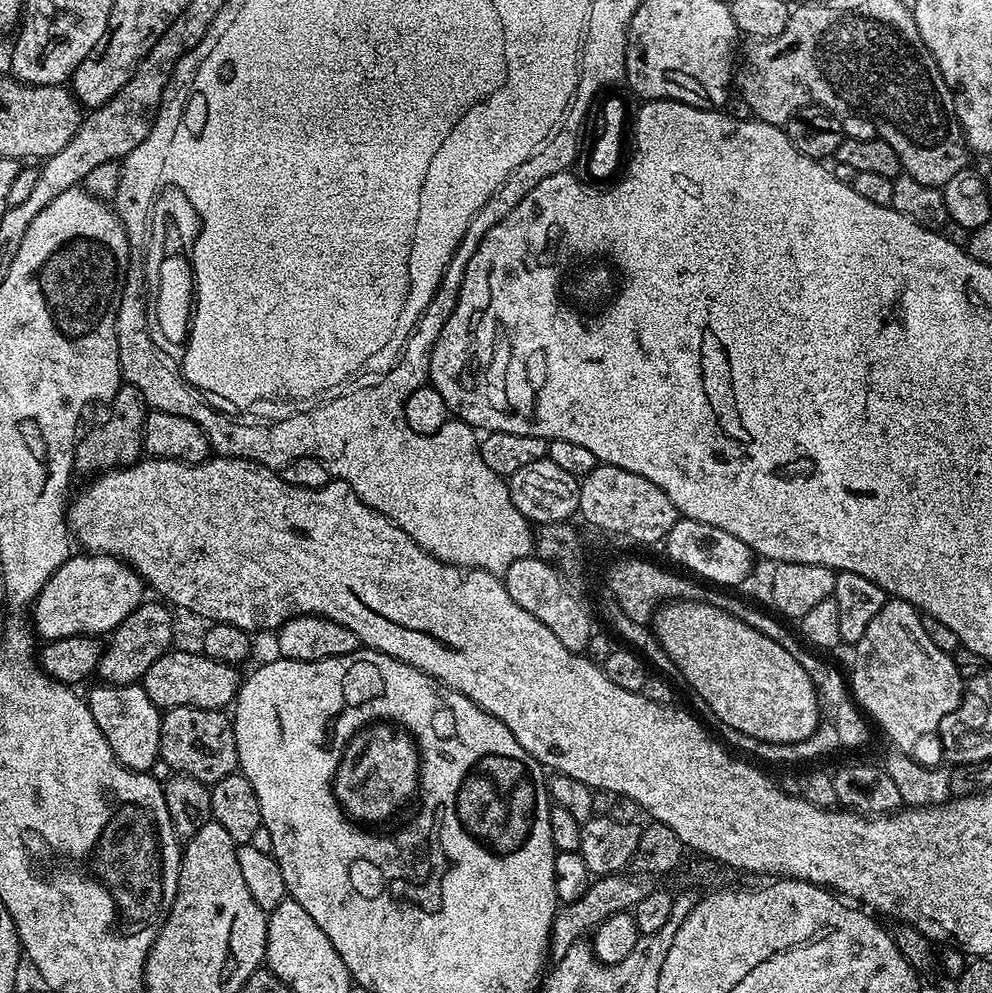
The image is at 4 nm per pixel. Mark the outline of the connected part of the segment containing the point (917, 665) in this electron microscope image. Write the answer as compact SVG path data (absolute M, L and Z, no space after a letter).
M885 599L882 610L866 626L866 634L854 645L854 652L860 655L860 664L854 665L850 674L851 694L864 716L880 727L899 751L905 752L940 716L951 717L964 699L966 684L960 681L953 657L934 646L926 634L924 616L910 602Z

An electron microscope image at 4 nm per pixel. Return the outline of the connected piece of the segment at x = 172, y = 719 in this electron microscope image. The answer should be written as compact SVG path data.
M169 708L160 717L160 760L172 767L171 771L176 774L183 774L190 778L198 778L198 782L206 785L217 784L222 778L226 778L231 772L237 771L236 743L234 742L234 730L232 729L232 716L227 711L214 708Z

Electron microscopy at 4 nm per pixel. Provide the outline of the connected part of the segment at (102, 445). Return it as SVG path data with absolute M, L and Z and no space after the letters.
M127 382L121 383L117 392L110 397L112 409L108 412L104 424L92 428L76 441L74 468L77 473L92 472L100 474L121 466L135 464L144 452L144 418L146 405L140 395L138 386Z

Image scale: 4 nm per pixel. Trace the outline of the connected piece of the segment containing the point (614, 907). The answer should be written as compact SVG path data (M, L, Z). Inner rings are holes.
M615 872L612 876L598 876L589 883L587 890L578 898L578 902L570 902L563 905L557 911L552 923L552 938L550 952L553 957L559 958L574 946L574 942L597 928L606 918L610 918L619 912L632 912L654 890L653 877L647 874L631 874Z

